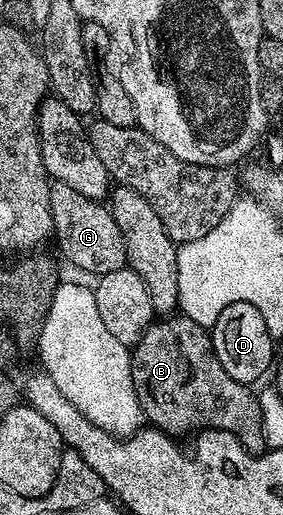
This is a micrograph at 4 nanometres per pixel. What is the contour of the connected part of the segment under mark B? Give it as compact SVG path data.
M174 313L150 323L149 328L142 333L140 343L132 348L131 373L141 412L156 430L174 437L182 437L188 431L197 433L202 429L226 431L236 437L252 455L259 455L266 450L261 410L254 388L248 383L235 381L235 377L231 377L231 373L219 365L219 357L213 352L210 332L195 325L195 321L185 315Z

